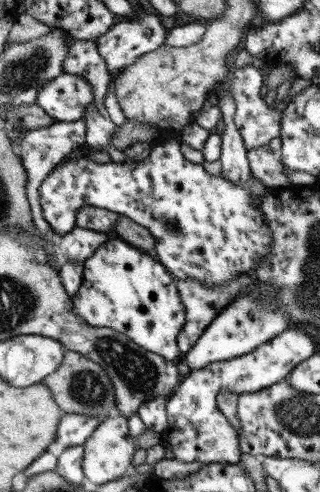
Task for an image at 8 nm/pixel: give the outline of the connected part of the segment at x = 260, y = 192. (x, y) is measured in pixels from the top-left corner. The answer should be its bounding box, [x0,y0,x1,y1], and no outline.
[39,139,272,287]

